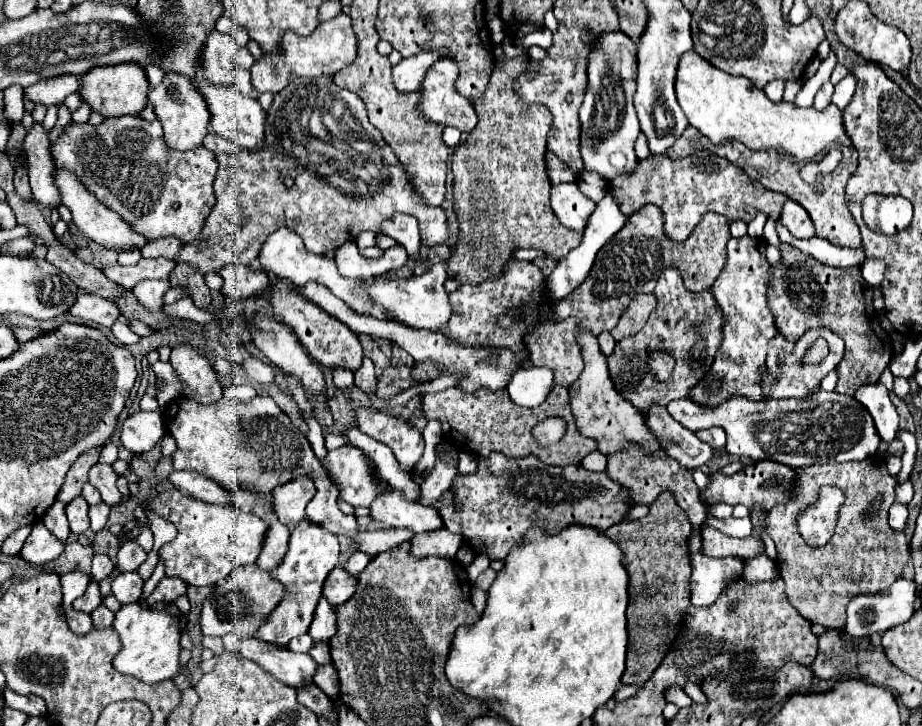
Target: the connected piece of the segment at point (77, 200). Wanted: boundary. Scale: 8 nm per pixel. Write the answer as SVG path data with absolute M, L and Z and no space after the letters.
M56 171L56 185L60 187L60 193L62 193L62 205L66 205L72 215L74 215L74 223L76 227L88 235L94 243L102 245L104 249L114 249L114 251L122 251L122 249L130 249L130 247L138 247L142 249L148 239L140 233L136 233L132 229L132 225L128 221L124 221L118 213L114 213L112 209L108 209L106 205L102 205L78 179L76 175L68 173L68 171Z

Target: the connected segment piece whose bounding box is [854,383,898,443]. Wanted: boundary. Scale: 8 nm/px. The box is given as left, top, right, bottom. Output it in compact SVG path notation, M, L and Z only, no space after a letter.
M870 383L870 385L860 387L854 397L872 415L882 441L892 443L896 439L896 431L898 431L898 413L888 397L888 389L882 383Z

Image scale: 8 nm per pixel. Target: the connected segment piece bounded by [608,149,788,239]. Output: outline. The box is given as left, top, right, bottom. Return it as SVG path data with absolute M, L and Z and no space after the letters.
M696 149L692 155L676 161L668 159L666 155L650 155L648 159L638 161L632 173L622 173L614 179L614 183L610 181L608 191L616 199L620 211L626 213L626 217L630 217L634 209L640 209L648 203L662 207L666 231L672 239L686 239L700 217L708 211L720 213L728 221L742 219L748 223L758 213L778 219L784 203L788 201L788 197L782 193L764 189L760 181L750 179L738 165L718 157L708 149Z

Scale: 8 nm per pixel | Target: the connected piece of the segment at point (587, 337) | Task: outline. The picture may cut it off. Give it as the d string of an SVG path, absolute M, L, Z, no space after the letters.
M578 331L576 333L576 343L582 349L584 357L584 371L576 383L572 383L570 389L570 407L578 425L578 431L586 437L598 439L598 451L604 455L622 451L628 447L628 443L638 443L646 451L660 449L660 443L656 443L656 435L646 425L646 419L634 411L634 407L614 389L614 383L608 375L608 365L606 365L606 355L600 351L598 337L592 331Z

